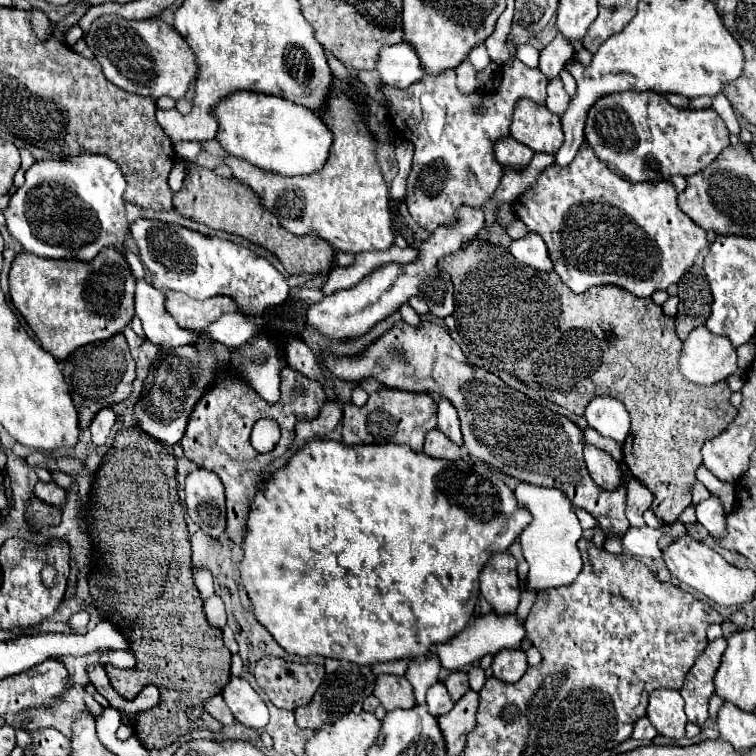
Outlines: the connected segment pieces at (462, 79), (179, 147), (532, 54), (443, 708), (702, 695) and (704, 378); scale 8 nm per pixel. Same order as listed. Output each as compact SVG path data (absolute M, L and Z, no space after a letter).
M468 60L456 68L456 76L456 86L462 94L472 94L476 90L476 70Z
M176 142L174 144L174 150L176 150L176 154L180 158L184 158L188 162L192 162L202 152L202 148L200 148L198 142Z
M522 44L516 48L516 58L522 60L526 66L538 66L540 52L532 44Z
M442 682L434 684L430 690L428 690L428 696L426 696L426 706L428 706L428 712L432 716L442 716L442 714L448 714L454 706L452 698L448 696L448 690Z
M726 638L710 640L706 650L696 658L694 666L688 670L684 678L684 686L680 690L686 700L686 716L690 722L702 726L708 718L708 700L714 694L714 674L722 660L722 652L726 650Z
M698 326L684 340L680 372L686 380L694 384L716 384L736 370L736 350L726 336L712 334L706 326Z

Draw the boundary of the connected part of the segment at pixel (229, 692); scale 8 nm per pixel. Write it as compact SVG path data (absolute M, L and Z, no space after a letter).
M232 676L226 688L222 690L228 708L232 710L234 718L248 728L262 730L268 724L268 708L262 698L252 690L252 686L238 676Z

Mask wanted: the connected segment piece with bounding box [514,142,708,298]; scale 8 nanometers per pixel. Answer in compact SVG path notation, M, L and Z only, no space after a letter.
M584 142L568 166L552 164L542 170L536 182L514 200L514 212L530 232L542 236L548 246L550 260L554 262L554 272L574 292L586 292L592 286L612 284L634 296L646 298L656 290L666 290L670 284L676 284L694 264L696 254L708 244L706 230L678 208L676 196L678 192L670 180L632 184L620 178L602 160L598 160L592 146Z

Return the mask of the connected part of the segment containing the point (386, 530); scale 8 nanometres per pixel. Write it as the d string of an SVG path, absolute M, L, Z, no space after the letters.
M312 440L306 442L286 466L276 470L266 484L256 492L250 516L246 524L246 534L242 542L244 558L238 562L238 584L246 590L256 620L274 636L274 640L288 652L296 656L326 656L334 660L348 660L354 664L376 664L402 658L422 658L432 646L452 640L462 632L478 602L478 574L480 568L494 552L504 552L514 538L530 524L530 512L516 500L514 492L500 480L500 476L484 462L474 460L438 460L424 452L412 452L402 444L364 444L346 446L336 440Z

